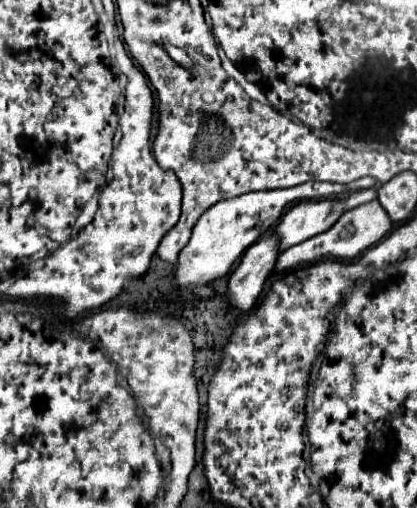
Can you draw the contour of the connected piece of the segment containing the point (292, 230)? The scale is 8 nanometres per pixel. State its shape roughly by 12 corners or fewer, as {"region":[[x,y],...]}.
{"region":[[376,190],[348,198],[304,200],[276,226],[280,252],[326,232]]}

